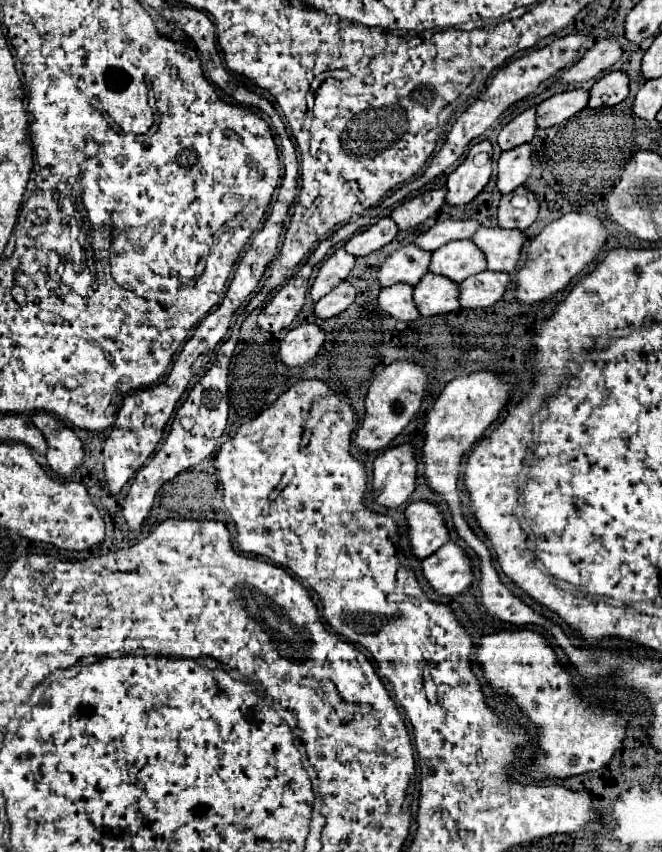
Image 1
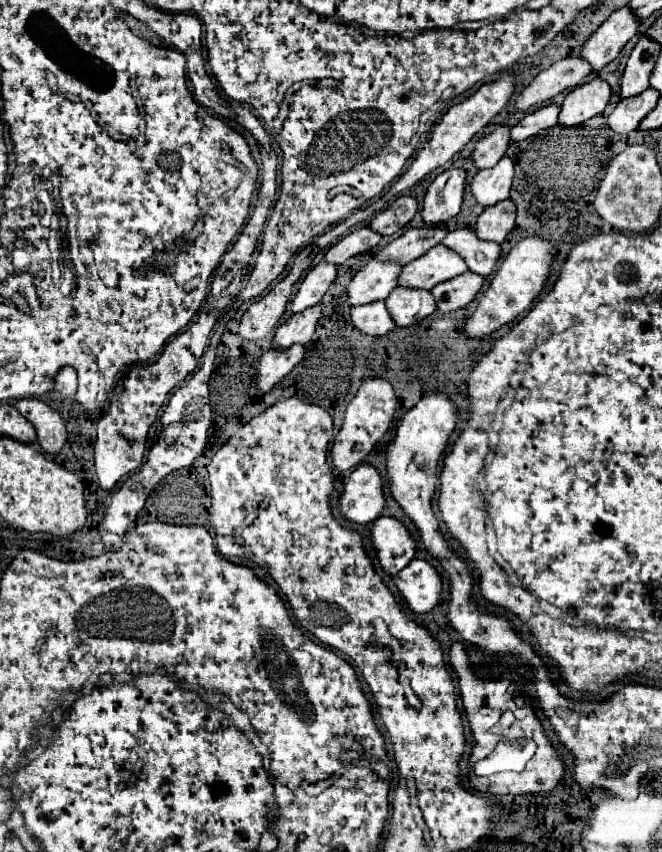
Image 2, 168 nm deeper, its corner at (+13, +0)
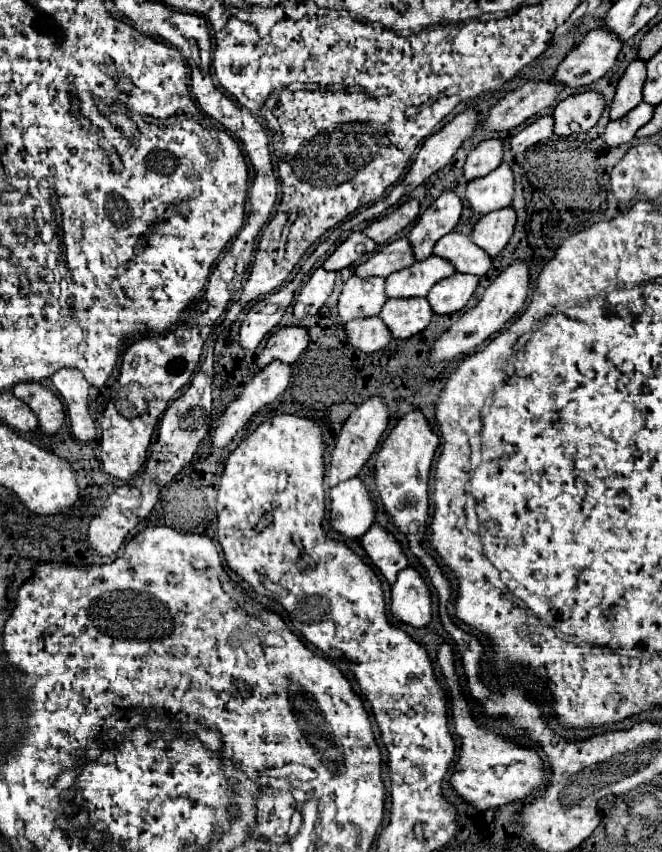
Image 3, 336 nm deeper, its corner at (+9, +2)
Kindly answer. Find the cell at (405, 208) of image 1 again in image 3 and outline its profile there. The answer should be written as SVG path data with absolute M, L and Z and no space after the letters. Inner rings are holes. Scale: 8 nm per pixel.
M409 198L407 202L397 206L393 212L367 224L367 228L363 232L377 244L385 244L391 238L395 238L397 234L401 234L411 222L415 222L417 216L419 216L419 202L415 198Z

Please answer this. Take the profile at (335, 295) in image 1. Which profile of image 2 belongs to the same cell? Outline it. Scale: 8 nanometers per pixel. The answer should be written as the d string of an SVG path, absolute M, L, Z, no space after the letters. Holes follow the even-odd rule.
M319 304L313 306L313 308L307 308L303 314L293 314L287 322L283 322L277 328L277 334L271 340L271 348L287 350L293 344L307 346L313 332L315 332L319 318L321 318L321 306Z

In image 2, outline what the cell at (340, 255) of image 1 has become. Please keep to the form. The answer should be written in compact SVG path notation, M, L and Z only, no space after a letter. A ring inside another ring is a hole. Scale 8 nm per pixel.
M321 260L315 268L311 268L307 272L307 276L303 278L303 282L291 302L291 312L299 314L305 308L319 304L321 298L325 296L327 288L331 286L331 282L335 280L335 274L337 274L337 268L325 260Z

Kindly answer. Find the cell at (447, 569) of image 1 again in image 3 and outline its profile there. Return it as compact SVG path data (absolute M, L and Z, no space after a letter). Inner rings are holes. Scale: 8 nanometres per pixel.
M409 566L399 572L397 582L391 588L391 612L397 620L411 624L413 628L421 628L431 620L431 590L417 568Z

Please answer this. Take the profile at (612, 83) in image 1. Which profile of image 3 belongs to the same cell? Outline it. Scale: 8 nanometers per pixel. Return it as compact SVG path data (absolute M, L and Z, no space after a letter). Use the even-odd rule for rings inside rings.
M595 90L573 94L555 106L555 134L571 136L593 128L605 110L605 100Z

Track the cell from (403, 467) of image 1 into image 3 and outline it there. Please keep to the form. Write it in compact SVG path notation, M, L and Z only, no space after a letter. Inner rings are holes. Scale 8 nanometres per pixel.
M359 478L339 482L331 488L331 526L345 538L361 538L375 522L377 504Z

